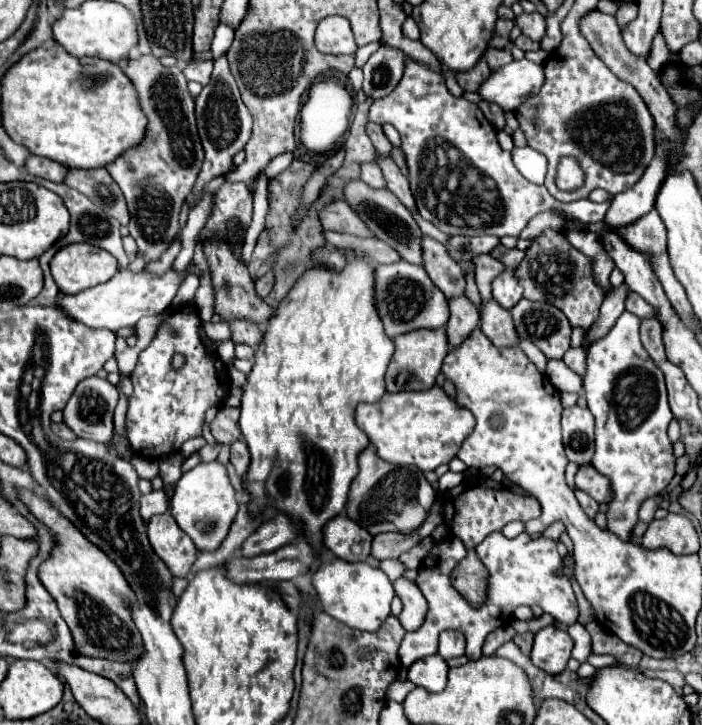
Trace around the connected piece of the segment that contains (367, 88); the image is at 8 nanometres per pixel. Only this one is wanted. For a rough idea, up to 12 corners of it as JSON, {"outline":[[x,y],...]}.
{"outline":[[380,46],[364,64],[366,98],[388,96],[404,74],[402,50]]}

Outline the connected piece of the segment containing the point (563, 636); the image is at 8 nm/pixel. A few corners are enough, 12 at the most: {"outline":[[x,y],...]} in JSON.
{"outline":[[546,626],[536,632],[532,662],[560,674],[570,658],[566,630]]}

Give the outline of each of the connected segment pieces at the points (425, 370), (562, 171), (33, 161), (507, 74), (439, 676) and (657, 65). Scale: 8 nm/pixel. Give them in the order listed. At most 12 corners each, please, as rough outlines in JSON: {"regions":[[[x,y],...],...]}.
{"regions":[[[446,330],[394,338],[386,392],[428,390],[448,354]],[[562,158],[556,184],[562,190],[582,186],[574,158]],[[32,156],[24,170],[32,176],[62,182],[68,168]],[[530,60],[490,72],[478,94],[514,112],[544,84]],[[438,654],[408,668],[408,680],[440,692],[448,680],[448,664]],[[658,32],[648,56],[656,74],[668,64],[670,50]]]}

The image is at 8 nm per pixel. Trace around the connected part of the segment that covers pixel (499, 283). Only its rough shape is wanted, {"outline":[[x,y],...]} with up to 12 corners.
{"outline":[[506,268],[492,282],[492,296],[506,310],[522,300],[514,270]]}

